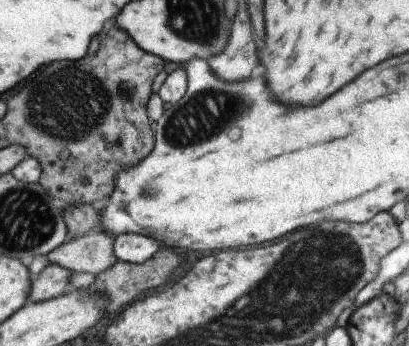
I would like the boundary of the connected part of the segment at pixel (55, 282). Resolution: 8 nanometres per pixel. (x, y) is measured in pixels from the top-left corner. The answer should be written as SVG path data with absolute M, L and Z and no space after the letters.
M49 264L31 278L28 301L38 303L63 294L71 287L72 274L74 272L68 268Z

